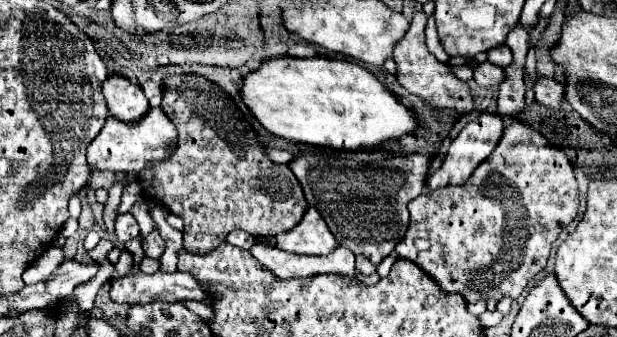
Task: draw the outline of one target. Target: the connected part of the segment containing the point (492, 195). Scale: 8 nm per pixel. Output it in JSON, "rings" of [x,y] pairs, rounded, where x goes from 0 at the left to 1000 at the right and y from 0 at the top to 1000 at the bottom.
{"rings":[[[843,68],[823,104],[820,128],[833,157],[833,187],[817,205],[823,234],[807,270],[807,335],[817,335],[814,347],[823,365],[810,424],[797,460],[771,496],[752,555],[720,555],[700,573],[690,567],[661,602],[665,668],[655,709],[642,727],[642,751],[652,769],[674,780],[716,864],[742,869],[759,899],[791,887],[810,893],[814,881],[840,887],[856,834],[862,834],[885,792],[895,721],[904,709],[908,685],[937,638],[937,543],[921,466],[895,466],[888,448],[891,424],[862,383],[846,377],[830,341],[846,323],[853,264],[846,199],[856,157],[856,98]]]}

